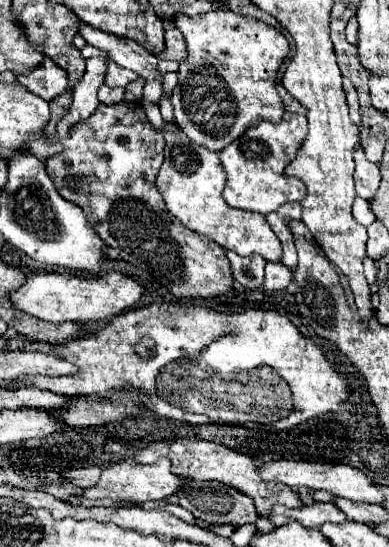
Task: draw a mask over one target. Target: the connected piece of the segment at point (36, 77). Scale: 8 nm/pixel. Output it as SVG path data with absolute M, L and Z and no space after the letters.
M44 57L40 67L28 71L28 73L20 73L16 79L34 95L42 97L44 101L54 99L56 95L68 91L68 73L58 67L50 57Z

